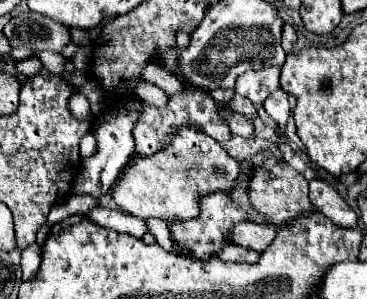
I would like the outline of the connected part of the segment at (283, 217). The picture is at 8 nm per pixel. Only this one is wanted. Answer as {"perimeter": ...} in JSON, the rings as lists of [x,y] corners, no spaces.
{"perimeter":[[[264,159],[264,163],[256,167],[254,179],[250,181],[250,187],[248,187],[248,195],[252,205],[270,221],[270,225],[276,225],[278,229],[306,215],[310,209],[308,181],[282,159]]]}

